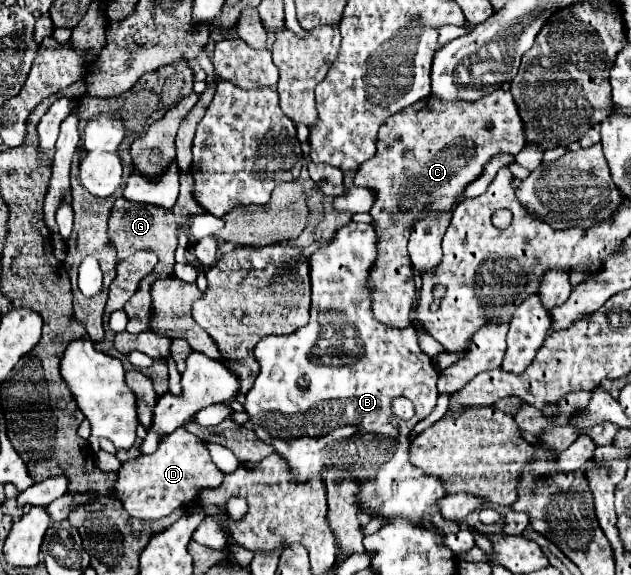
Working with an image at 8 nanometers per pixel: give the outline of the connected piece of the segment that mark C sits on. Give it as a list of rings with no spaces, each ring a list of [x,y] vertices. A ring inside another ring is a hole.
[[[496,89],[492,95],[482,97],[478,101],[438,101],[438,97],[430,95],[402,111],[394,117],[388,117],[386,123],[378,131],[378,151],[376,155],[362,163],[362,167],[354,175],[354,185],[370,187],[376,193],[376,203],[370,209],[374,217],[372,225],[378,235],[378,261],[372,267],[370,275],[370,291],[374,303],[374,315],[378,321],[392,327],[408,327],[412,325],[408,319],[412,301],[414,301],[414,281],[410,271],[410,259],[406,249],[406,237],[410,237],[410,225],[420,221],[428,213],[448,211],[454,205],[454,199],[464,191],[468,183],[472,183],[484,169],[490,157],[498,153],[518,155],[526,145],[526,131],[522,125],[522,117],[518,117],[518,109],[508,91]]]

